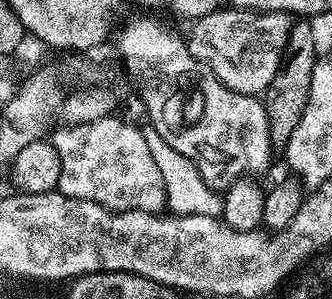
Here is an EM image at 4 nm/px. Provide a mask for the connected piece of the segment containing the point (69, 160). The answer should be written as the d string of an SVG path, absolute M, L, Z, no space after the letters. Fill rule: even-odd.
M109 117L89 124L61 126L53 130L50 142L58 149L62 163L58 190L66 197L89 199L111 211L154 211L163 212L166 207L166 189L162 185L162 173L146 145L143 130L135 123L127 123L121 117Z

